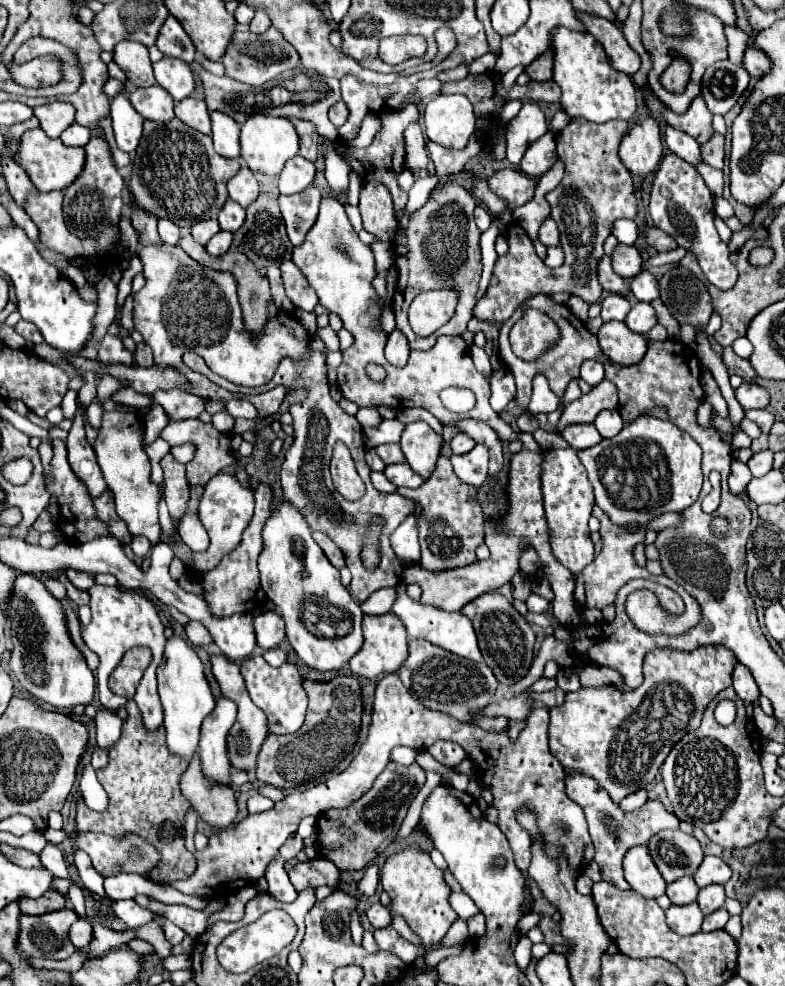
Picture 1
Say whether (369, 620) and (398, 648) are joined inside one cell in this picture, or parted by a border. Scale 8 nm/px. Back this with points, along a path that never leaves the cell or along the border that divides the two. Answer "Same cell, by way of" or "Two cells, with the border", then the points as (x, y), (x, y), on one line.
Same cell, by way of (399, 643)

